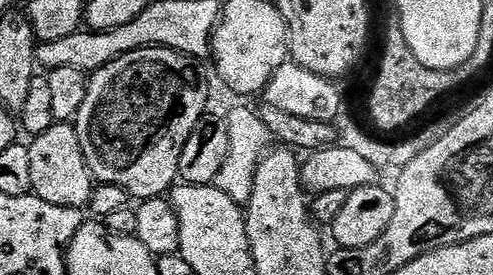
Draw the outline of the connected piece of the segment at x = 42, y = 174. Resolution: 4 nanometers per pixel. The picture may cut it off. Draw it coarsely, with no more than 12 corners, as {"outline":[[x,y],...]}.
{"outline":[[72,123],[32,137],[32,195],[84,209],[95,181]]}

